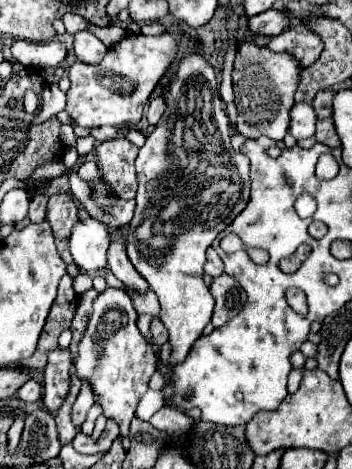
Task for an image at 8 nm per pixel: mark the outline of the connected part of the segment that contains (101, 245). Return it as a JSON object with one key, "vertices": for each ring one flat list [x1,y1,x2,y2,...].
{"vertices":[[87,217,81,219,71,233,71,255,79,269,101,271,107,267,109,231,99,221]]}

